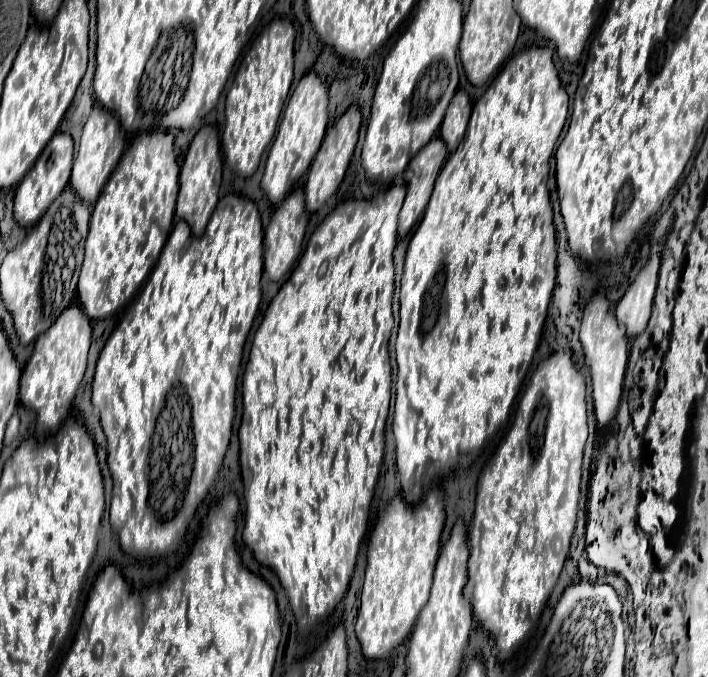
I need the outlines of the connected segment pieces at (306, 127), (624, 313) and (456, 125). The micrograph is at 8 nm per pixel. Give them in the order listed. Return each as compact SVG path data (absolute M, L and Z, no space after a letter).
M313 71L307 73L299 81L299 85L295 87L295 91L285 107L285 113L281 117L279 131L275 135L275 141L271 145L269 159L265 165L265 175L261 179L261 189L267 193L267 197L273 205L279 205L287 197L293 183L307 173L315 153L319 151L321 141L323 141L325 131L327 131L327 123L329 123L327 99L329 99L327 87Z
M661 241L651 247L647 265L639 271L637 279L631 283L631 287L617 305L617 321L625 325L629 341L633 341L639 333L645 331L647 321L651 317L659 265L661 265Z
M457 91L453 101L449 103L445 121L439 131L441 139L447 143L449 153L453 153L457 149L457 145L461 143L467 123L469 123L469 117L471 117L471 109L473 109L473 103L471 103L469 95L465 91Z

